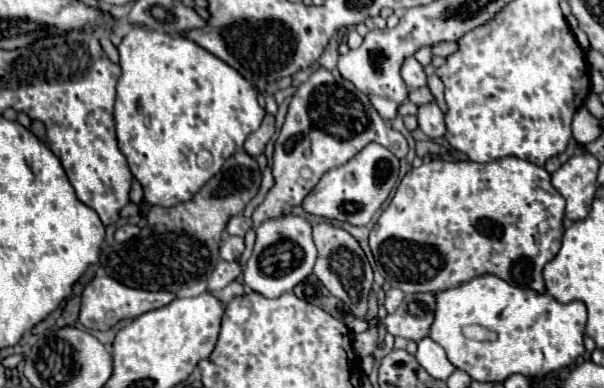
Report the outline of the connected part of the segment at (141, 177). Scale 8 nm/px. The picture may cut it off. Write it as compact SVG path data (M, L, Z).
M132 27L118 45L118 53L122 67L114 103L118 147L126 155L132 175L140 181L146 203L162 207L184 203L192 199L202 185L216 175L216 171L220 171L230 155L242 149L246 137L260 127L266 111L258 105L258 93L248 79L186 37Z

